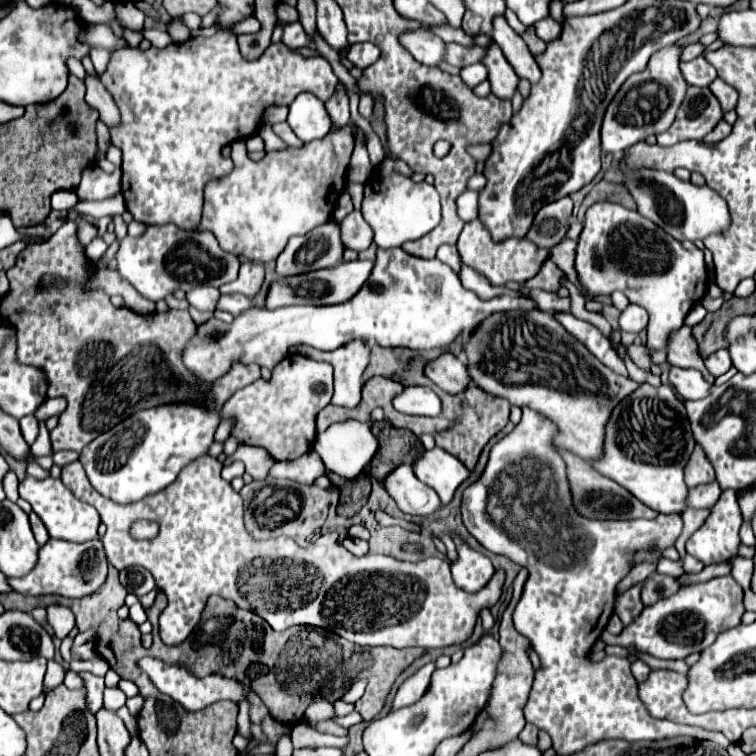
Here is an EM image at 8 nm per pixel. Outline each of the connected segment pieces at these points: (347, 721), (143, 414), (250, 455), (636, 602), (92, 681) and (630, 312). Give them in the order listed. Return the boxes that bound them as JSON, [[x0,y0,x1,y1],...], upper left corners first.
[[330,711,362,727],[78,403,218,503],[222,447,274,479],[614,585,644,625],[78,673,104,715],[618,305,648,333]]

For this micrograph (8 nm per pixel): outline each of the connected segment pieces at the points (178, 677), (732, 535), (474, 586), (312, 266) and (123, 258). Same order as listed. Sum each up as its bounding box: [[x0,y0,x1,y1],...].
[[138,657,244,711],[686,489,742,565],[450,535,494,593],[276,221,344,277],[116,225,240,301]]

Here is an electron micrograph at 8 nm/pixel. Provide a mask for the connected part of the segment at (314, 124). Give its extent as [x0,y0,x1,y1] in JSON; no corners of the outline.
[288,93,332,143]

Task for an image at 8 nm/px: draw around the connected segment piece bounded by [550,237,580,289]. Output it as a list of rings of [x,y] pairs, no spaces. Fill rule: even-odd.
[[[564,239],[562,243],[558,243],[556,247],[550,249],[550,259],[570,277],[570,281],[580,289],[578,285],[578,275],[574,269],[574,257],[576,257],[576,241],[572,239]]]

